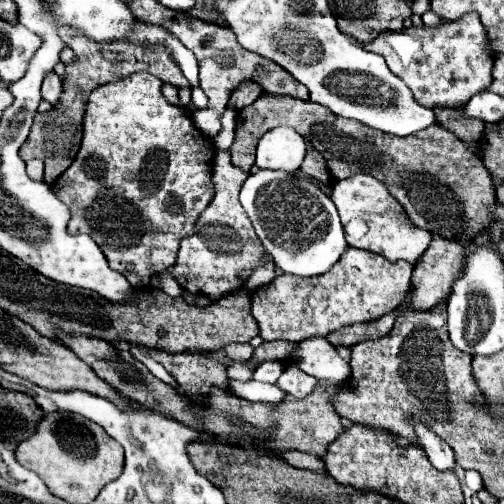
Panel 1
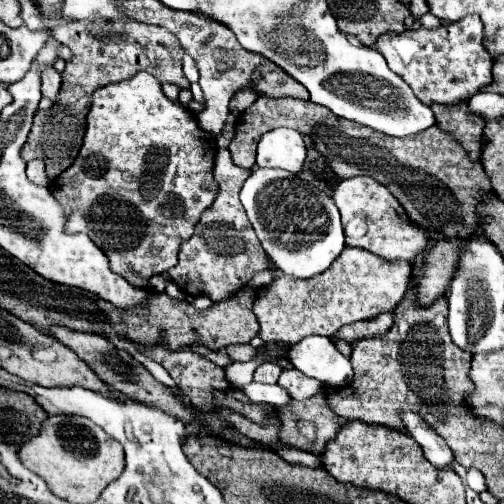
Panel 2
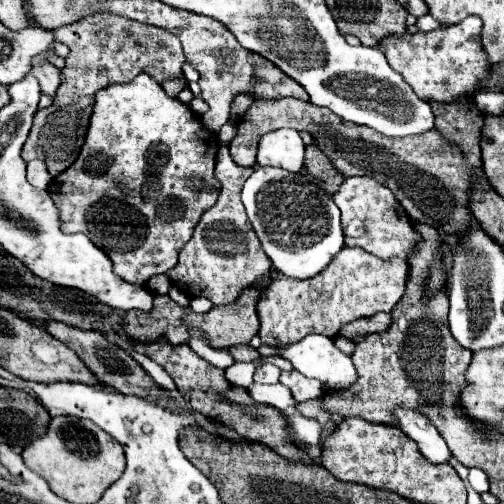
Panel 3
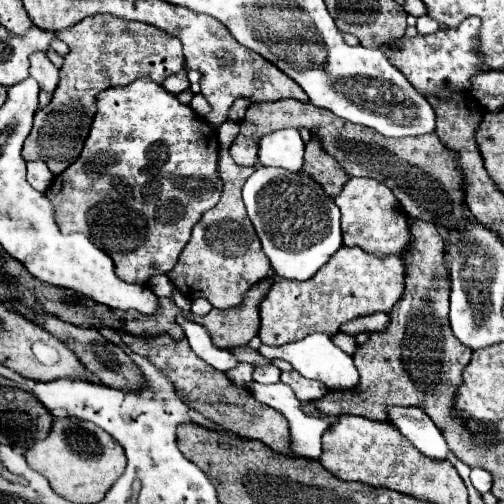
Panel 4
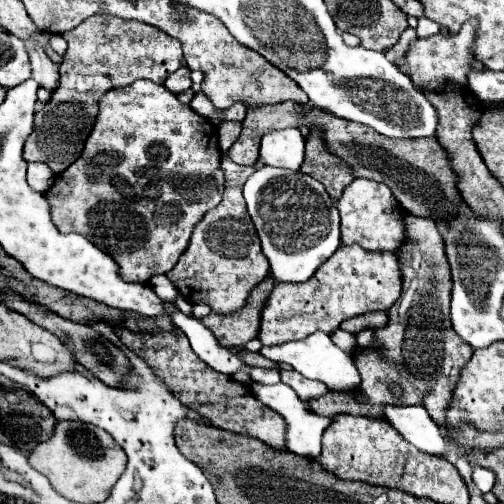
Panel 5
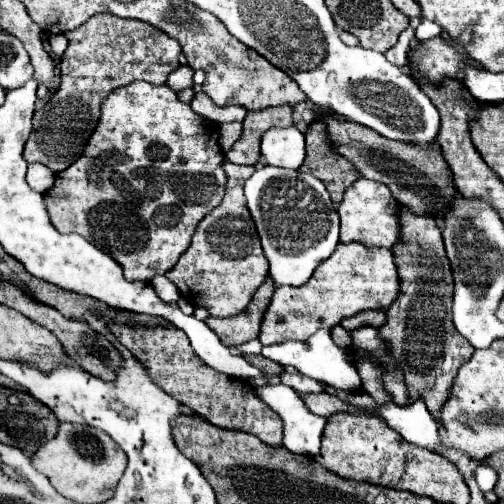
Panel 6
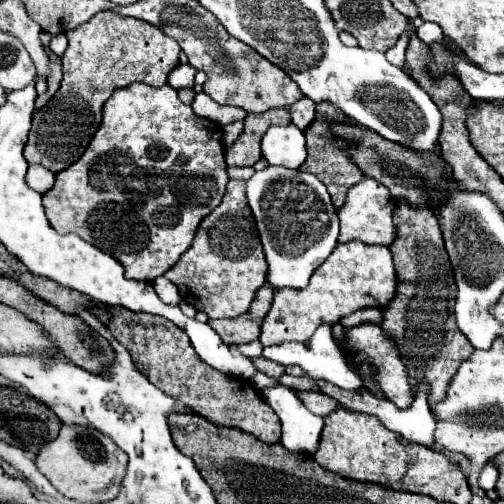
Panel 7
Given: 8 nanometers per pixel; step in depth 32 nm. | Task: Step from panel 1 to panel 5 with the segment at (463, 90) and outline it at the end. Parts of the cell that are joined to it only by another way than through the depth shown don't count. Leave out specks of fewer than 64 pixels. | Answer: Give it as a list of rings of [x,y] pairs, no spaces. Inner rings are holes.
[[[468,20],[458,34],[436,34],[430,38],[418,38],[408,46],[408,52],[404,56],[404,62],[400,64],[402,72],[412,78],[412,82],[418,88],[436,88],[442,90],[444,82],[454,82],[456,86],[466,86],[468,72],[472,70],[472,64],[476,62],[470,48],[476,34],[476,20]]]

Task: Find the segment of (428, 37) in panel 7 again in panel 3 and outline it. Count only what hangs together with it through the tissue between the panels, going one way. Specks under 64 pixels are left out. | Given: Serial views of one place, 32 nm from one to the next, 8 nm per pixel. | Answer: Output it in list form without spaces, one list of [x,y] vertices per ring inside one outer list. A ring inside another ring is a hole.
[[[426,14],[426,16],[420,16],[420,18],[418,18],[416,26],[418,26],[418,30],[420,30],[420,32],[432,32],[432,30],[440,28],[440,22],[438,22],[438,20],[434,20],[430,14]]]

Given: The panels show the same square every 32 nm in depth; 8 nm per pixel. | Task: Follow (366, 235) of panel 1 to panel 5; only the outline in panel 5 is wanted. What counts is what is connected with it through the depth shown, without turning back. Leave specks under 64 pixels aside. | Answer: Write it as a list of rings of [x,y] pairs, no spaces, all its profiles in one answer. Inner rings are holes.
[[[356,178],[338,200],[342,244],[360,244],[366,250],[396,252],[404,244],[404,208],[392,196],[390,188],[380,182]]]

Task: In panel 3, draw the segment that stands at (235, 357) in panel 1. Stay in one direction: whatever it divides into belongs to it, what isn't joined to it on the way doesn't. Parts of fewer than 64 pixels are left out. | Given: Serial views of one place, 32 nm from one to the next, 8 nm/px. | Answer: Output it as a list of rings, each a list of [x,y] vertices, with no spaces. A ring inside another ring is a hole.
[[[234,346],[234,348],[230,348],[228,350],[232,356],[234,356],[234,360],[238,360],[238,362],[256,362],[256,360],[260,360],[262,356],[258,354],[258,350],[254,350],[254,348],[250,348],[250,346]]]

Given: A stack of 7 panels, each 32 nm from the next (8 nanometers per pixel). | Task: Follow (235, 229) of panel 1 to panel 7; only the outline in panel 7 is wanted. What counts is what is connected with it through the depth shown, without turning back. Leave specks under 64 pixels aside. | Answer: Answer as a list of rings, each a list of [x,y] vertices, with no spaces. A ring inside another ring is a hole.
[[[228,168],[230,182],[222,202],[200,222],[194,244],[180,256],[174,268],[164,272],[164,278],[178,288],[182,300],[206,312],[208,318],[236,318],[248,312],[258,288],[266,282],[268,264],[246,200],[246,182],[252,174],[254,168]]]

